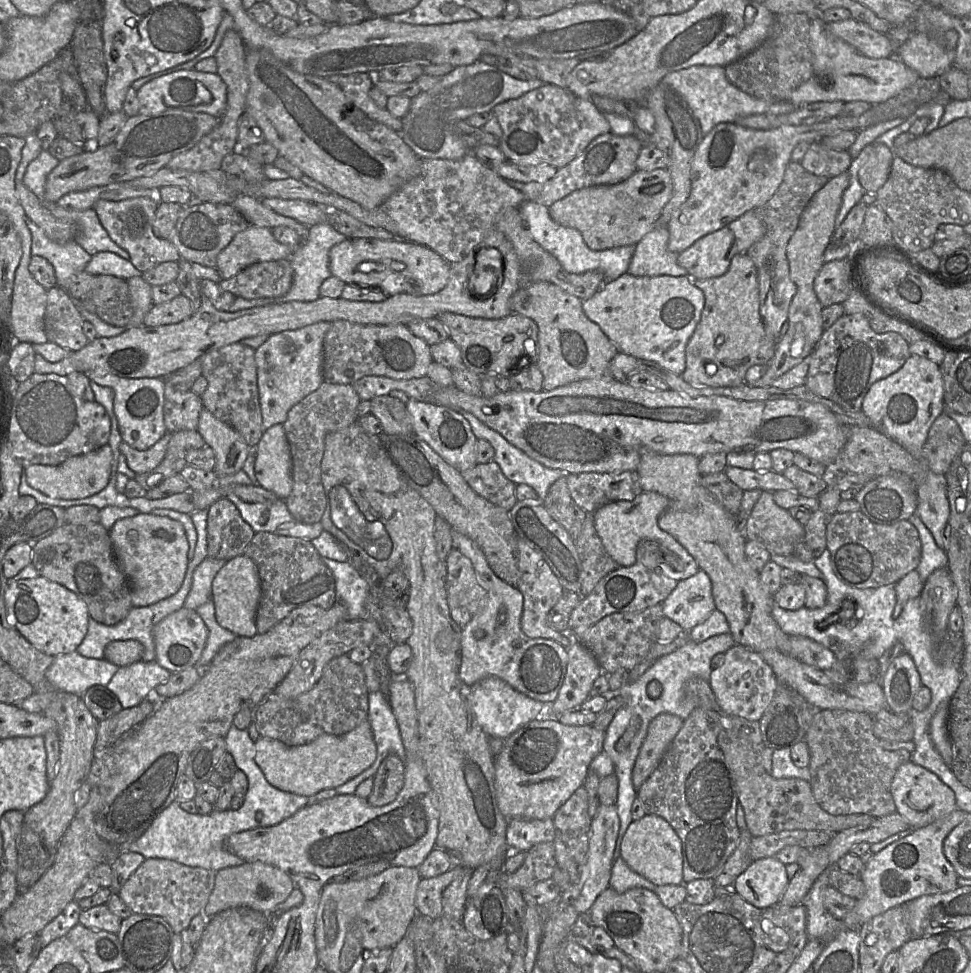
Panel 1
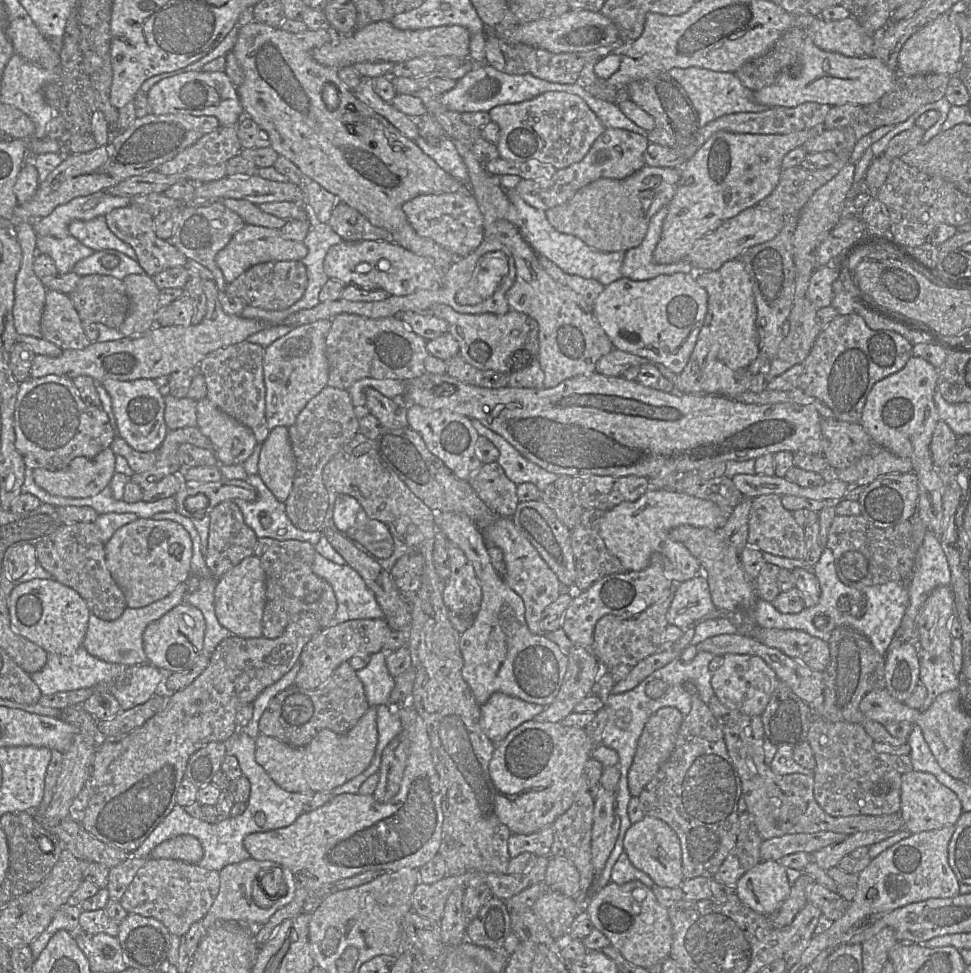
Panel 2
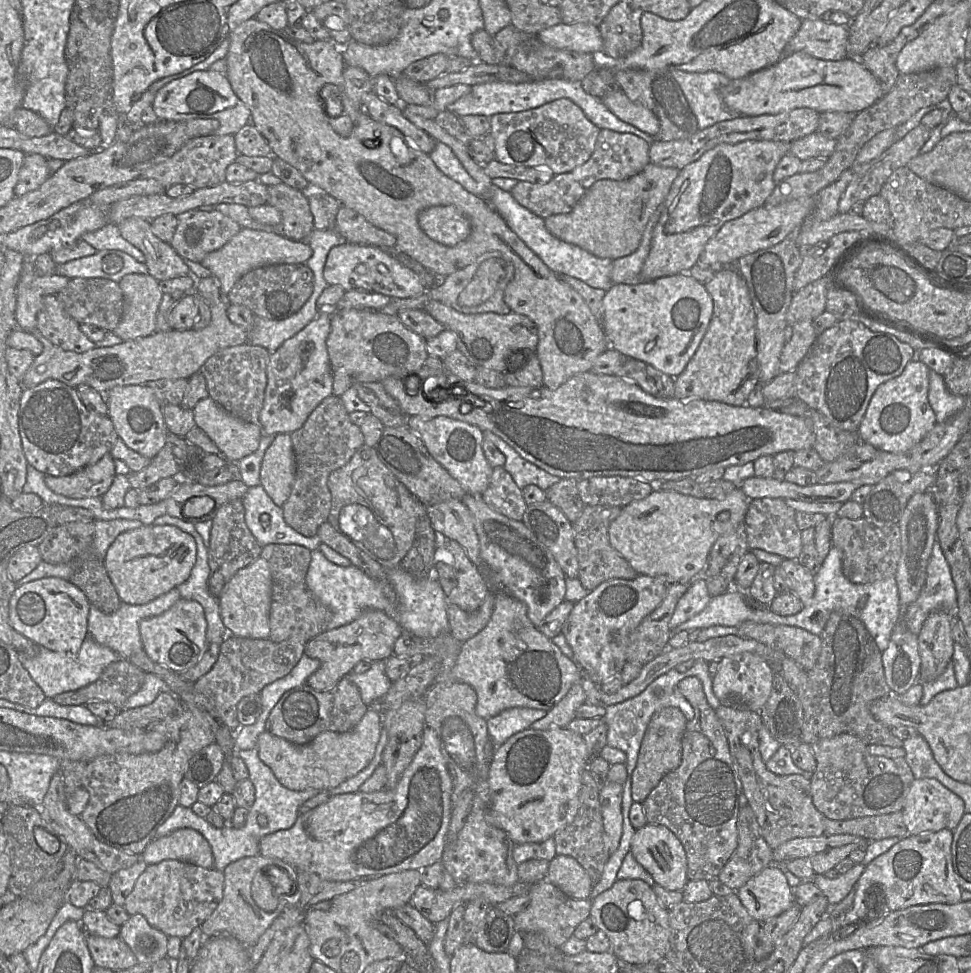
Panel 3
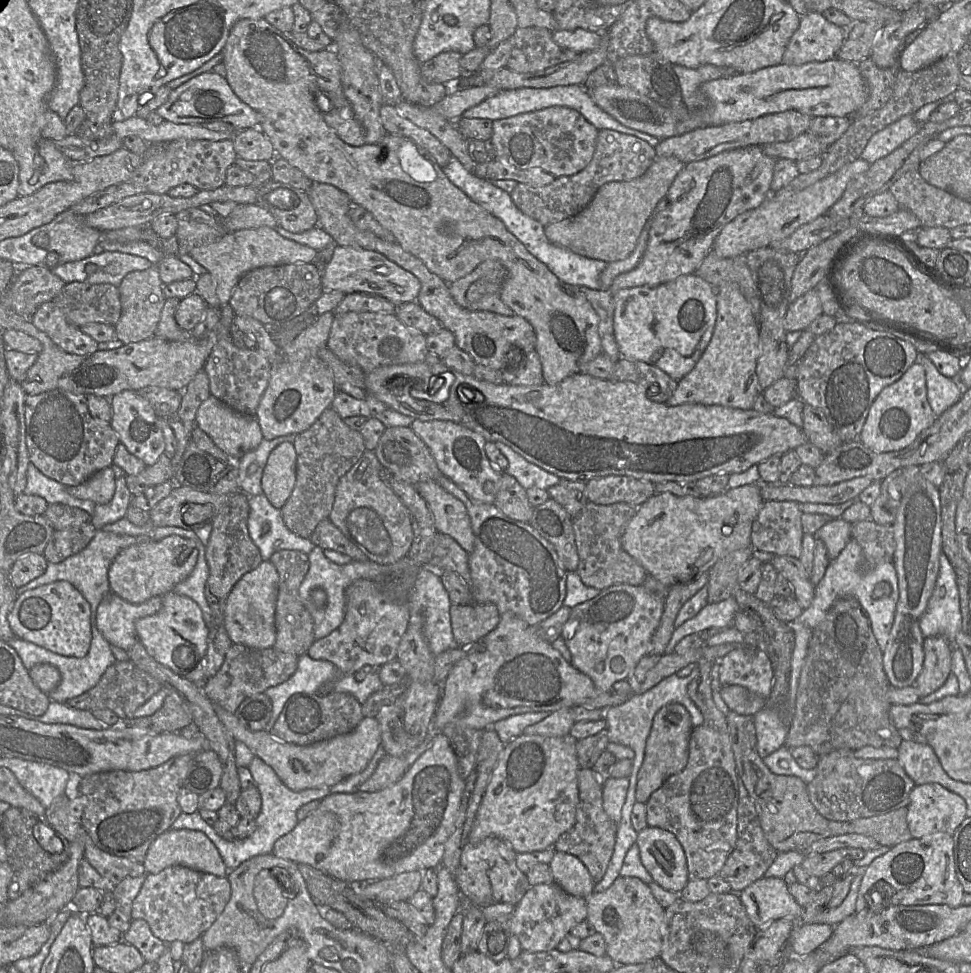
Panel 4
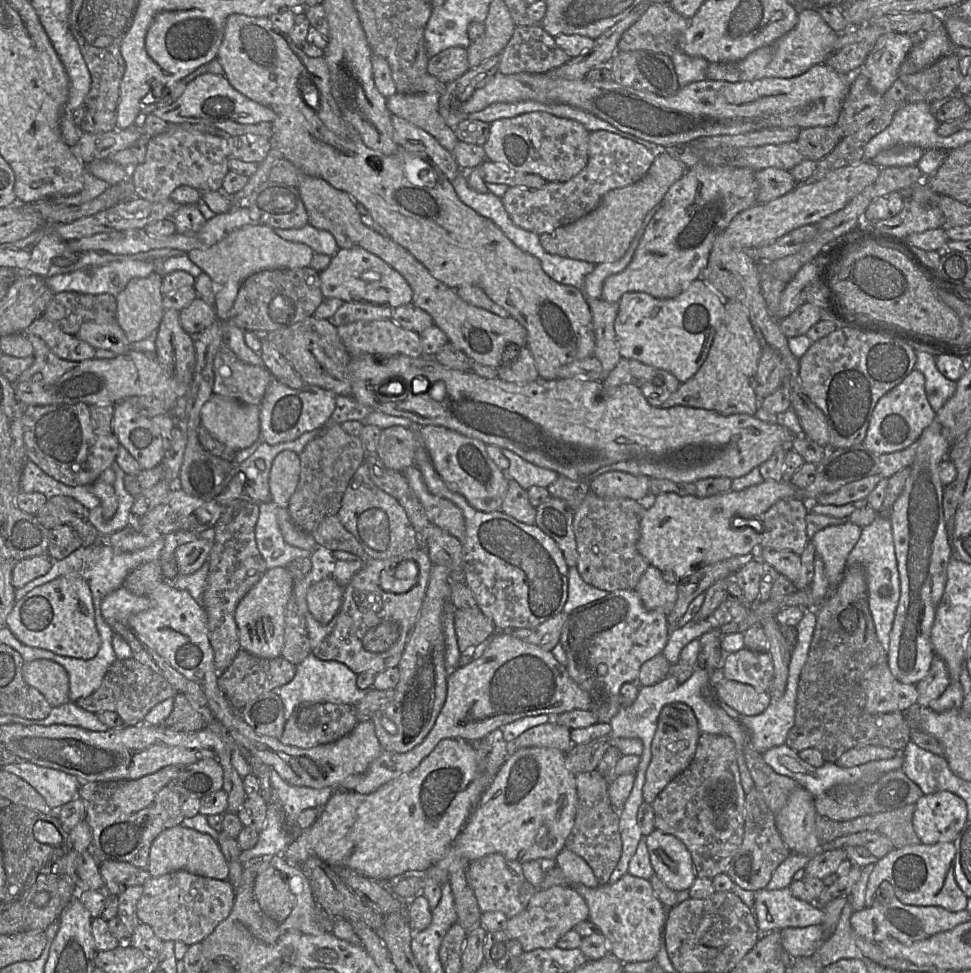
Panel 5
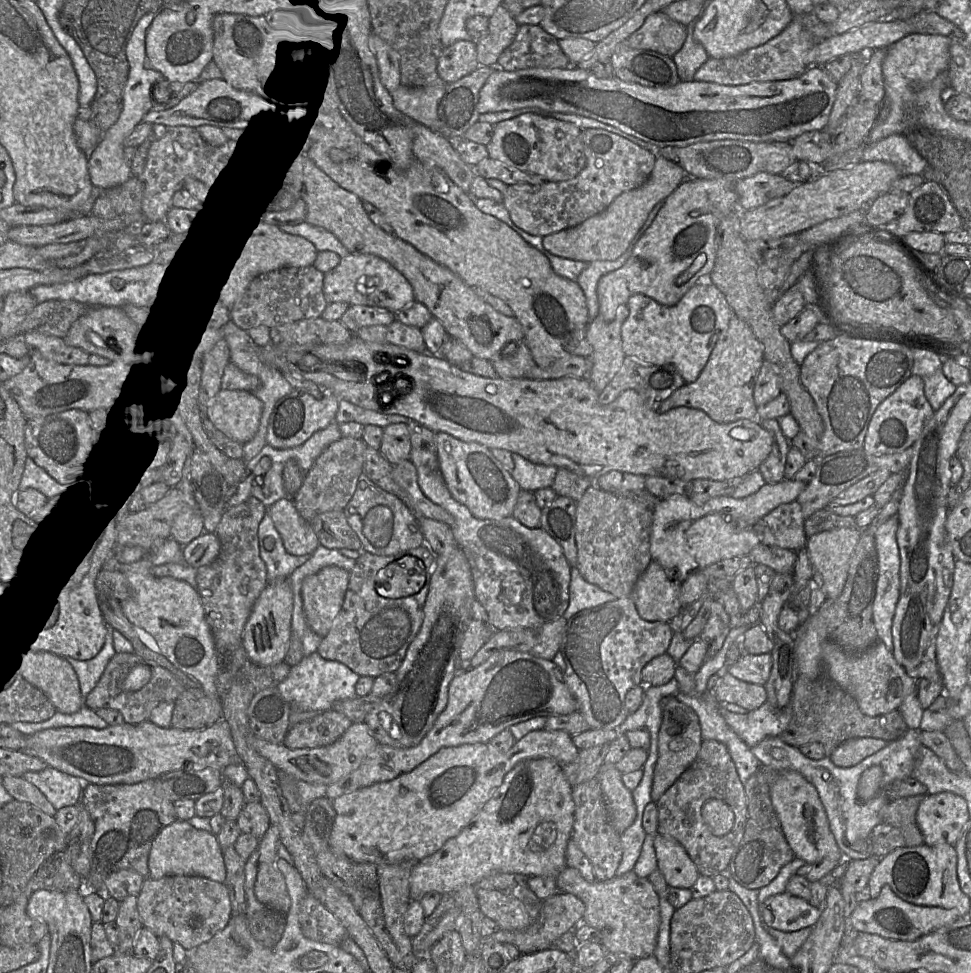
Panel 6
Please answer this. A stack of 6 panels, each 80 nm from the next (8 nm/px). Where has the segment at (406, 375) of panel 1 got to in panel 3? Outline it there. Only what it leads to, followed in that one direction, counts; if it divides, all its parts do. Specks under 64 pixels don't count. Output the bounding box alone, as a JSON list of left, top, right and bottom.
[326,310,428,397]

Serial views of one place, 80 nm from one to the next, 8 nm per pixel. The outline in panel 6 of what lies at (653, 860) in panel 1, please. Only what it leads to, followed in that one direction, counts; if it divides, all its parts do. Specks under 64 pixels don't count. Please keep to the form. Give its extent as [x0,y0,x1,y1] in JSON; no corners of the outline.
[654,834,698,889]

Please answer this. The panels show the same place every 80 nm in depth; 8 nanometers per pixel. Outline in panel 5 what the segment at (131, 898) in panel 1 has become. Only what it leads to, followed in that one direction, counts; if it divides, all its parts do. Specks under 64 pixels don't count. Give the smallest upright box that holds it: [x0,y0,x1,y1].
[136,870,235,946]

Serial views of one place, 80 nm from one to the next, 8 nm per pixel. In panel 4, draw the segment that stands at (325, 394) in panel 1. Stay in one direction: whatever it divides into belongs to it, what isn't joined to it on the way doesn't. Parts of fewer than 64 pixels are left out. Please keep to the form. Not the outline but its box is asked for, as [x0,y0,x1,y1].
[281,407,366,539]

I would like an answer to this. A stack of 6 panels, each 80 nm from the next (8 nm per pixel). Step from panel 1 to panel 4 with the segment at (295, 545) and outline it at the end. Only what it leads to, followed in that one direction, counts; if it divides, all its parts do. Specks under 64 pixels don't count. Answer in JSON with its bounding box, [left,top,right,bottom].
[270,550,315,657]

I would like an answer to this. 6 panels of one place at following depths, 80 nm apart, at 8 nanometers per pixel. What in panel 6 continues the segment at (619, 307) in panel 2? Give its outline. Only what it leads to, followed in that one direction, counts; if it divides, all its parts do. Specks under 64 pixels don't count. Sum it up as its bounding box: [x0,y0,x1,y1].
[621,277,734,384]

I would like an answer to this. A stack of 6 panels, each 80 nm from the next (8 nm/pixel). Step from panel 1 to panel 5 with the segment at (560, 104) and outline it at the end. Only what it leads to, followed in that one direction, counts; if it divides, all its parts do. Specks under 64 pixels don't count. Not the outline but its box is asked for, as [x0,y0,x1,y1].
[483,112,590,182]

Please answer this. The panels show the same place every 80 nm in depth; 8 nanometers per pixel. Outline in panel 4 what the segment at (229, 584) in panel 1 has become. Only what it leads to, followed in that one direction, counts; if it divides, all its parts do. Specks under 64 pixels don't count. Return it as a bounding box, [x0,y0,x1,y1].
[224,560,279,649]

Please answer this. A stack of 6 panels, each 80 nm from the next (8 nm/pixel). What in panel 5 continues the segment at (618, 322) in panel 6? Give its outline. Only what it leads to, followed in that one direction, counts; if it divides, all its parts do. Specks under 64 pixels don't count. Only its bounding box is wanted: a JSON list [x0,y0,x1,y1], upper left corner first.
[587,298,622,379]

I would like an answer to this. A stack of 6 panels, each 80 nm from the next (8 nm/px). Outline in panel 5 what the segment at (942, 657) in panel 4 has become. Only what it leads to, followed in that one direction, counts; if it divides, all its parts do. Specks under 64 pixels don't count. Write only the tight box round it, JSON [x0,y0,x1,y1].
[916,655,950,708]

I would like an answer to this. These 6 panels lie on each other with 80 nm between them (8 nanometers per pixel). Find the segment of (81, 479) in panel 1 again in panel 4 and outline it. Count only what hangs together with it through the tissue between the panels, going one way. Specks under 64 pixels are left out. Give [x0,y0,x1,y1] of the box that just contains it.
[67,466,116,504]

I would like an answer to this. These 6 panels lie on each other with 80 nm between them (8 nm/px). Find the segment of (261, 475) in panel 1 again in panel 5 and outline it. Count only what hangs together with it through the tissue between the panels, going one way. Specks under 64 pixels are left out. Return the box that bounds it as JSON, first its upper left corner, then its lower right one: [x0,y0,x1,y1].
[269,450,300,507]

